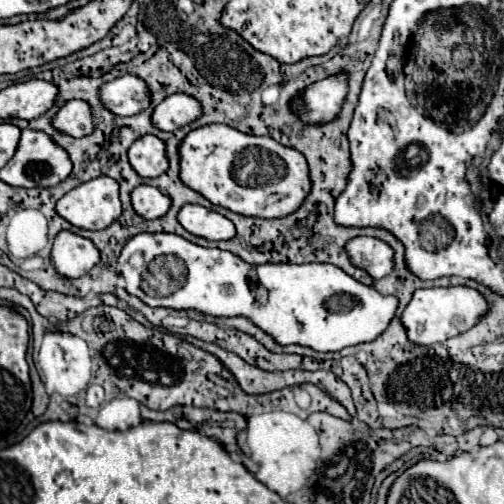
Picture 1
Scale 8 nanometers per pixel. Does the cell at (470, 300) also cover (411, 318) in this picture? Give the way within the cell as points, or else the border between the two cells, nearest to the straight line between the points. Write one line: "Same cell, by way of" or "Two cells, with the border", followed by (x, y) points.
Same cell, by way of (441, 316)

